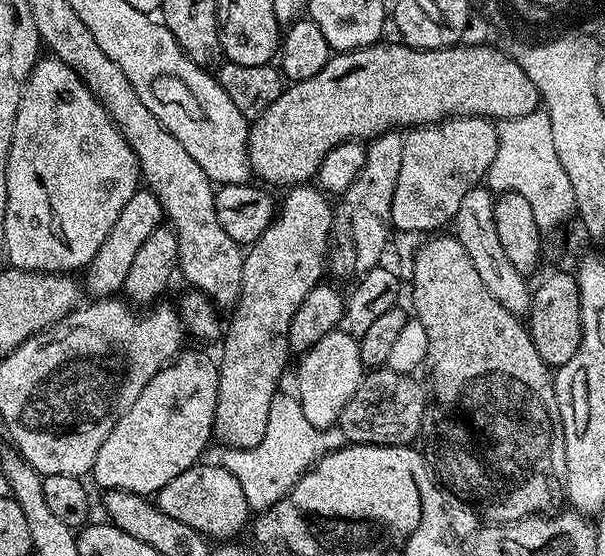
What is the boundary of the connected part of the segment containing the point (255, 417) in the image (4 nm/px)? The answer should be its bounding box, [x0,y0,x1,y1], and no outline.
[213,184,334,450]

